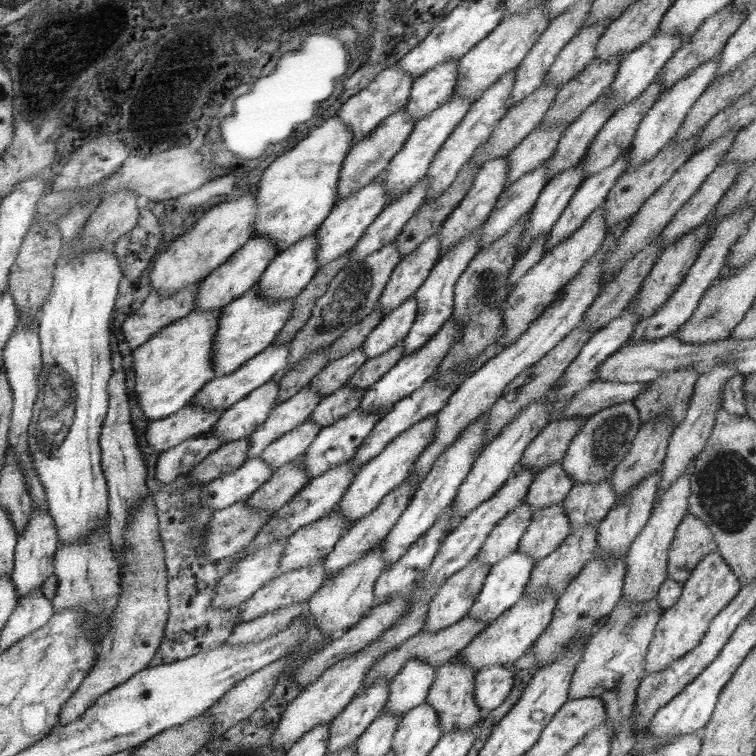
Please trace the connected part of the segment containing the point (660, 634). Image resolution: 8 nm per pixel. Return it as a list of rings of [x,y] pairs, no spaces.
[[[718,551],[704,556],[694,574],[682,586],[682,594],[672,608],[665,609],[658,622],[645,660],[645,675],[658,672],[676,659],[694,651],[702,642],[710,621],[734,598],[742,586]]]

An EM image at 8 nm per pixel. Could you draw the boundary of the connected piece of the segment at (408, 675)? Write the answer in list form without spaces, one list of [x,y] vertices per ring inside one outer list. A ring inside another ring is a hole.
[[[413,656],[390,680],[388,698],[382,711],[403,714],[424,704],[436,671],[425,660]]]

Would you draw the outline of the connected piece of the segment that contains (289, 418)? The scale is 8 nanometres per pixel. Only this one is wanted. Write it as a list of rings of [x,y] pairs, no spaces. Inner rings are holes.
[[[307,384],[298,394],[275,406],[266,422],[250,435],[251,456],[248,459],[261,457],[268,444],[306,423],[320,402],[322,396],[314,385]]]

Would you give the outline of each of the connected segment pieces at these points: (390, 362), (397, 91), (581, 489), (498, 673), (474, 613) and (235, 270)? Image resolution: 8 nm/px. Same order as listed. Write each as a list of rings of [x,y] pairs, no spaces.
[[[398,343],[390,351],[382,356],[368,359],[362,366],[346,381],[346,385],[357,386],[357,388],[368,388],[378,382],[401,358],[403,343]]]
[[[393,64],[390,68],[385,68],[376,78],[362,91],[358,92],[354,98],[350,98],[340,110],[338,110],[338,117],[343,118],[344,122],[348,122],[348,126],[351,126],[352,133],[354,133],[354,140],[352,140],[352,144],[356,141],[362,140],[366,135],[369,135],[372,131],[375,131],[376,128],[379,127],[380,124],[382,124],[385,120],[388,120],[391,118],[397,111],[400,111],[403,107],[405,108],[407,106],[408,100],[410,100],[410,91],[411,86],[414,80],[414,76],[411,76],[410,72],[404,72],[403,67],[400,64]]]
[[[609,479],[596,483],[575,483],[570,495],[564,500],[564,510],[571,518],[571,530],[586,525],[599,525],[616,504],[616,494]]]
[[[493,664],[491,667],[484,667],[476,673],[475,700],[483,713],[498,708],[508,698],[508,694],[514,686],[514,673],[506,668],[507,664]]]
[[[514,551],[510,556],[491,567],[490,575],[486,579],[483,590],[479,593],[468,615],[474,620],[498,619],[503,612],[510,610],[523,598],[535,568],[535,559],[528,552]]]
[[[253,235],[253,237],[240,247],[222,267],[218,267],[201,282],[198,299],[195,300],[195,312],[199,310],[214,310],[215,308],[226,307],[239,296],[247,294],[262,279],[262,274],[267,270],[275,256],[279,254],[279,245],[270,236]]]

